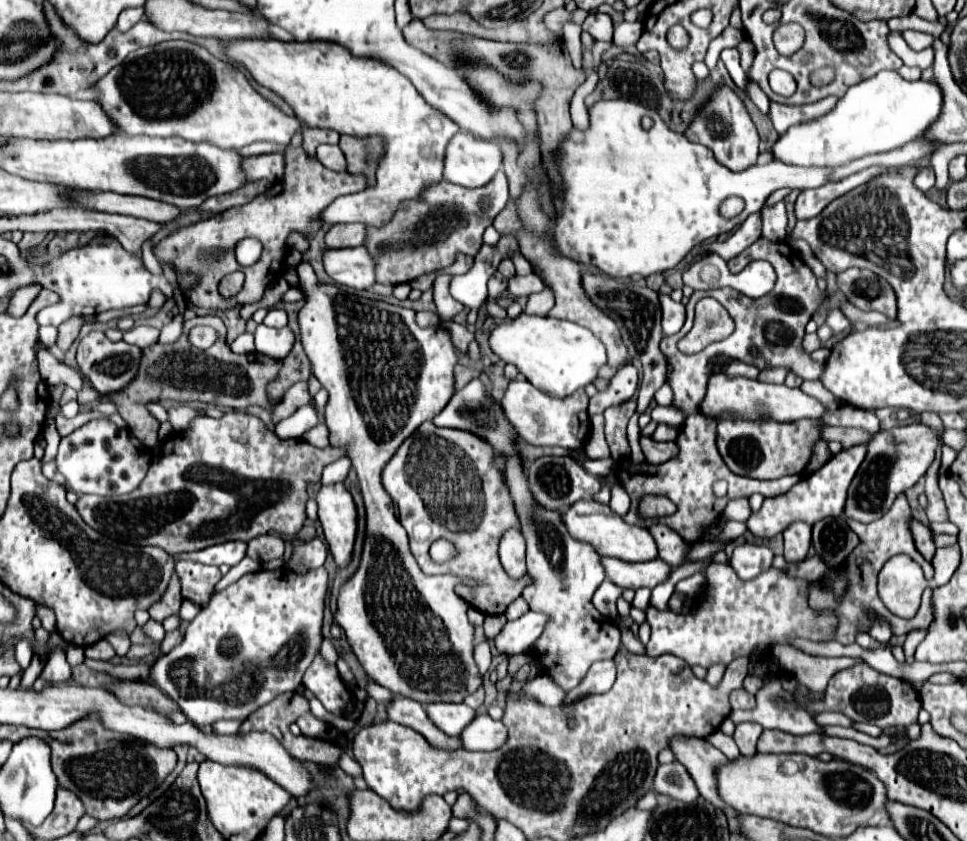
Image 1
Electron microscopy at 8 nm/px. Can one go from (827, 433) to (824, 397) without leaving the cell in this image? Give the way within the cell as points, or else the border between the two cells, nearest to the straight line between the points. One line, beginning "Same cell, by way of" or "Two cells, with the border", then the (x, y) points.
Two cells, with the border (823, 421), (826, 425), (847, 428), (862, 428), (863, 430), (869, 431), (870, 433), (874, 434)

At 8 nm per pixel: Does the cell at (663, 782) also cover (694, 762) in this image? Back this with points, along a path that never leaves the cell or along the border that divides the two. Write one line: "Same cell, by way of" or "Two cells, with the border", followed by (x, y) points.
Two cells, with the border (676, 762), (686, 767), (686, 771), (694, 780), (694, 783), (696, 783), (696, 787), (700, 792), (701, 798)

